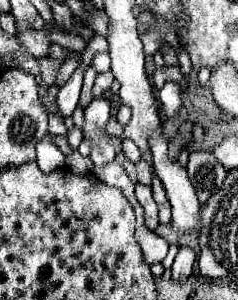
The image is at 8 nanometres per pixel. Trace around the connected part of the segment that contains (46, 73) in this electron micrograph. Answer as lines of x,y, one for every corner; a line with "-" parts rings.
40,57
40,59
36,59
36,61
38,61
38,65
40,65
40,81
42,81
46,87
54,85
54,83
56,83
56,69
60,67
62,61
50,59
50,57

